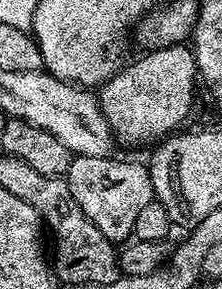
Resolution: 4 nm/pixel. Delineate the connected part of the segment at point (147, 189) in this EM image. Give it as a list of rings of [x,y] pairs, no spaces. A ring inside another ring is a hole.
[[[75,156],[66,178],[74,201],[78,201],[78,209],[98,225],[102,237],[120,245],[133,238],[134,221],[138,221],[138,213],[145,205],[153,203],[154,196],[147,166],[143,162],[131,163],[128,159],[116,158]]]

